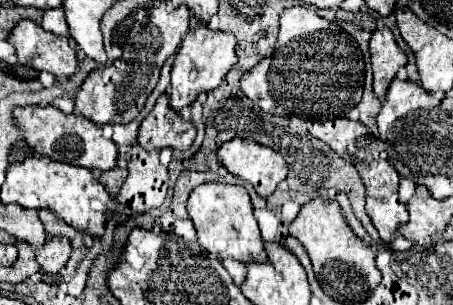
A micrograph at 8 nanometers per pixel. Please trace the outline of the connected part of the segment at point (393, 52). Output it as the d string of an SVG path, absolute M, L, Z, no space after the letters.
M387 27L373 31L369 49L373 65L373 93L379 101L383 101L387 95L387 87L395 79L399 67L407 65L407 55L395 43L395 37Z

